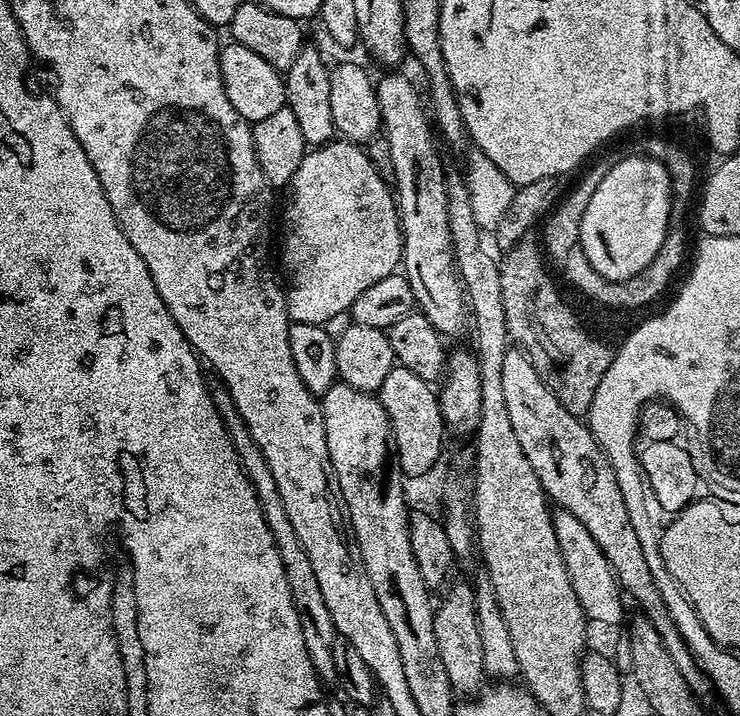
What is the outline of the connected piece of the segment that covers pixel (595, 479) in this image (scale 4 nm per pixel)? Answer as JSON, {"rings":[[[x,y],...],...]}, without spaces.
{"rings":[[[516,346],[509,347],[506,358],[502,358],[502,394],[506,397],[506,410],[514,425],[514,435],[518,437],[534,474],[538,474],[545,496],[556,508],[565,508],[574,514],[574,518],[590,530],[594,542],[598,542],[602,554],[606,554],[621,589],[629,597],[632,595],[642,615],[654,622],[654,630],[658,630],[662,646],[666,646],[674,666],[678,666],[682,678],[686,678],[686,686],[690,686],[697,697],[704,698],[707,692],[713,691],[712,681],[700,668],[682,634],[678,634],[678,626],[674,626],[670,610],[666,610],[666,602],[662,602],[662,594],[658,594],[650,566],[646,566],[646,554],[642,554],[638,534],[634,534],[630,510],[626,510],[622,490],[618,490],[618,478],[600,443],[593,438],[592,429],[581,417],[570,414],[562,406],[550,386],[539,376],[531,358]]]}

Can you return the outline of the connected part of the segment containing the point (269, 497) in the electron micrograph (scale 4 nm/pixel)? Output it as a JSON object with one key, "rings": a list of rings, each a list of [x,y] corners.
{"rings":[[[213,387],[211,394],[214,406],[228,428],[228,436],[232,439],[232,445],[238,454],[244,473],[252,483],[252,489],[258,498],[258,506],[262,510],[262,518],[266,518],[266,526],[270,528],[270,534],[274,538],[274,546],[278,546],[278,558],[282,558],[282,570],[286,570],[286,583],[290,586],[290,598],[294,600],[294,614],[298,616],[298,626],[302,628],[302,643],[306,645],[306,654],[310,654],[310,662],[320,678],[321,685],[335,685],[332,647],[338,633],[330,618],[330,610],[326,610],[326,602],[322,598],[322,589],[318,587],[318,578],[310,566],[310,558],[306,555],[306,550],[302,550],[302,542],[298,542],[298,534],[294,534],[294,526],[286,514],[286,506],[282,506],[282,494],[278,494],[278,486],[274,483],[274,474],[270,474],[270,466],[266,466],[266,458],[262,458],[262,450],[258,450],[258,446],[252,443],[250,430],[238,414],[227,388]]]}

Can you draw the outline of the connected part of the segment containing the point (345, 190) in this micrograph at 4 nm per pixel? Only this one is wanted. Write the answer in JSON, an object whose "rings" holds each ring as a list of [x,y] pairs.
{"rings":[[[333,138],[327,144],[313,147],[305,151],[298,170],[294,170],[294,178],[286,185],[288,201],[284,204],[284,241],[280,244],[280,264],[284,267],[283,279],[286,281],[286,299],[288,302],[288,319],[292,322],[310,322],[325,324],[328,318],[342,311],[349,311],[352,303],[362,294],[362,290],[370,290],[374,282],[382,282],[392,272],[397,271],[402,264],[402,237],[400,234],[400,214],[396,206],[396,197],[389,181],[383,180],[375,172],[374,166],[368,160],[367,151],[359,143]]]}

